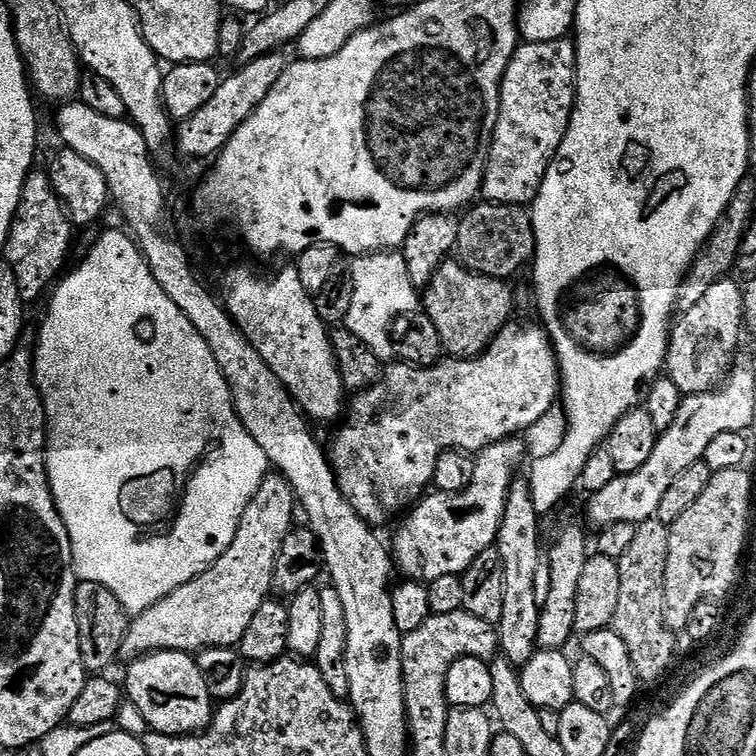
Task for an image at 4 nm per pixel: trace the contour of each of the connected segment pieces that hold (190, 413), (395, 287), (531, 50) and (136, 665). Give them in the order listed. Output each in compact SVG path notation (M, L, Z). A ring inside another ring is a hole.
M127 231L102 233L96 245L85 254L84 261L70 272L55 285L51 293L52 301L40 324L34 347L32 371L36 373L36 389L44 400L48 419L48 447L44 461L48 467L48 481L56 509L70 534L72 565L76 568L77 577L106 586L106 590L110 590L110 594L122 602L129 614L135 614L150 610L154 602L162 602L166 594L174 594L178 586L186 586L211 564L218 562L218 558L222 558L238 534L242 514L246 514L250 498L258 494L258 486L262 486L264 477L269 475L270 465L266 454L262 454L262 446L258 446L258 442L250 438L246 426L242 426L234 410L230 386L222 370L218 370L218 362L214 362L210 346L206 346L202 334L194 330L190 318L186 318L186 314L182 314L182 310L178 310L178 306L166 298L162 286L154 282L154 274L150 274L150 266L140 253L140 245Z
M381 250L363 255L350 264L354 278L354 306L350 306L350 314L346 314L344 324L358 334L374 354L378 354L381 362L388 362L396 356L392 323L399 316L404 318L417 311L418 290L410 282L403 251Z
M565 38L554 42L530 42L529 44L517 43L514 54L510 58L510 66L506 66L506 74L502 78L500 87L500 109L498 110L498 122L494 126L494 138L490 146L490 154L484 171L484 186L482 196L485 201L494 204L518 204L521 206L531 205L535 200L538 190L544 181L546 170L550 166L552 156L558 154L558 146L562 146L562 138L566 138L566 130L570 126L572 111L576 105L576 42L575 39Z
M147 652L127 665L128 677L122 680L127 699L146 718L153 732L171 736L199 734L207 728L214 715L214 701L198 670L196 656L186 652Z

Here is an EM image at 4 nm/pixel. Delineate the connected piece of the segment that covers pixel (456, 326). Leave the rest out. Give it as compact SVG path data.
M449 258L434 274L422 292L422 311L434 322L438 335L442 338L442 346L449 357L470 360L487 352L492 339L502 331L514 316L514 292L507 283L493 276L483 276L472 272L459 259Z

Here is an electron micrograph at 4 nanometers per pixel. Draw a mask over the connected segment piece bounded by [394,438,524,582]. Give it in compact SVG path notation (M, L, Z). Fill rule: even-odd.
M509 438L502 442L494 442L488 448L484 448L475 457L474 478L470 486L461 492L437 492L425 495L411 509L412 514L396 536L396 548L394 544L394 564L401 577L409 580L427 582L434 578L446 578L447 576L464 575L465 570L485 550L493 547L496 535L502 526L502 514L506 510L506 498L508 488L512 485L517 475L516 467L524 460L523 439Z

